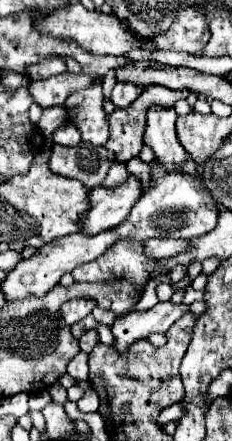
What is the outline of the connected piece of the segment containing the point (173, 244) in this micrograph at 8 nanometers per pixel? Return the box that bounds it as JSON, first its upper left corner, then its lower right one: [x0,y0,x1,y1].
[144,238,190,258]

